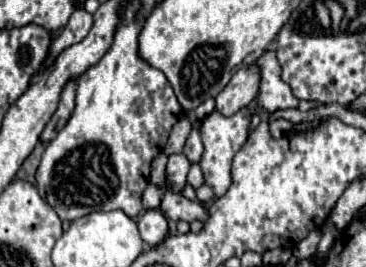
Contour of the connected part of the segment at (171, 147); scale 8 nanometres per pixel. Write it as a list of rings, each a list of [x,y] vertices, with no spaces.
[[[183,116],[171,130],[169,134],[169,142],[165,146],[165,154],[175,154],[175,152],[183,152],[183,146],[185,146],[185,140],[189,136],[189,120]]]

